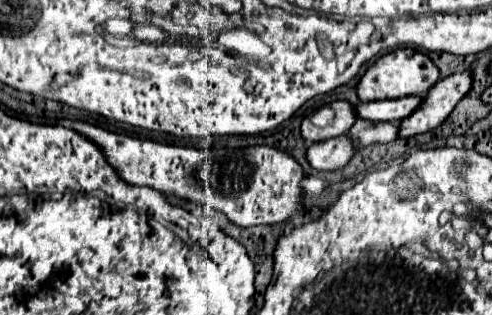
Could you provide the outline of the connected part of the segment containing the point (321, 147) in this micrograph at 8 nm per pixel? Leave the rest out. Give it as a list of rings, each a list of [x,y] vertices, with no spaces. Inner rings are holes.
[[[343,133],[333,139],[315,141],[307,147],[309,163],[319,171],[335,171],[349,163],[349,159],[357,153],[355,141]]]

